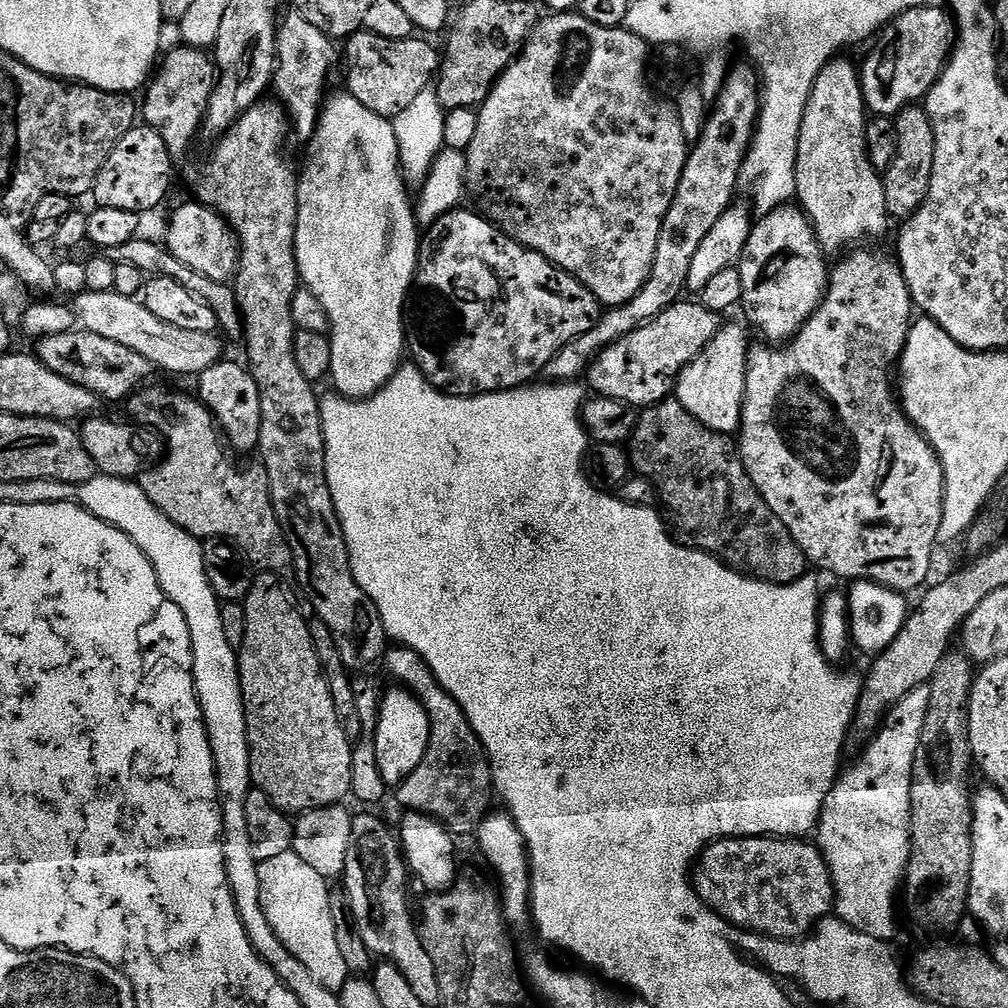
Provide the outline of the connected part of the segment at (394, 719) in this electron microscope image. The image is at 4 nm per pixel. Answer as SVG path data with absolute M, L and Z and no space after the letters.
M393 688L379 701L375 732L375 764L384 784L396 788L418 768L429 746L430 726L428 712L411 691Z

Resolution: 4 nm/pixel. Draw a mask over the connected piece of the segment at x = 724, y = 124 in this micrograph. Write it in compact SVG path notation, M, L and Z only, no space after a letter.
M751 67L748 68L736 68L733 72L731 69L727 73L715 97L716 105L713 103L707 113L704 132L700 140L691 145L688 161L678 182L676 197L662 222L650 278L646 278L642 290L638 290L638 294L630 302L617 308L608 308L593 328L562 346L562 350L558 350L554 358L550 358L543 370L543 375L549 381L579 381L603 348L609 348L626 334L648 324L655 316L662 314L662 310L681 299L680 291L683 293L687 287L690 262L694 262L694 254L698 251L698 246L702 246L702 238L706 238L706 234L714 230L714 222L722 218L724 211L733 207L736 183L741 183L744 160L752 147L752 137L756 135L762 88L758 83L757 73Z

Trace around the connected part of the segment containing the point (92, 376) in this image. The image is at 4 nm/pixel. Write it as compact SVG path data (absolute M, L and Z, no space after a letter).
M73 330L43 336L38 341L38 348L39 360L50 370L54 370L54 374L90 390L105 401L127 401L128 397L147 381L144 379L154 372L151 362L142 358L142 354L134 354L130 346L110 342L110 338L102 338L102 334L93 332Z

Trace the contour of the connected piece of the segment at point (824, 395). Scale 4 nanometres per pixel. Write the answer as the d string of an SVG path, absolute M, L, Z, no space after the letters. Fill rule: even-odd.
M860 250L849 251L843 257L845 260L837 268L831 269L824 299L816 308L815 314L800 327L791 340L783 346L753 347L749 351L738 451L750 482L754 482L758 494L762 494L766 506L770 506L778 522L782 522L782 526L790 530L790 538L798 542L813 569L821 568L824 572L833 572L834 575L848 580L847 582L869 580L872 584L880 584L894 592L909 594L915 588L925 587L924 579L932 568L932 551L938 548L944 513L944 471L938 454L927 438L908 421L894 391L894 369L900 363L900 355L906 346L908 331L912 329L914 320L912 295L906 286L899 263L891 255L888 257L880 252L856 251Z

